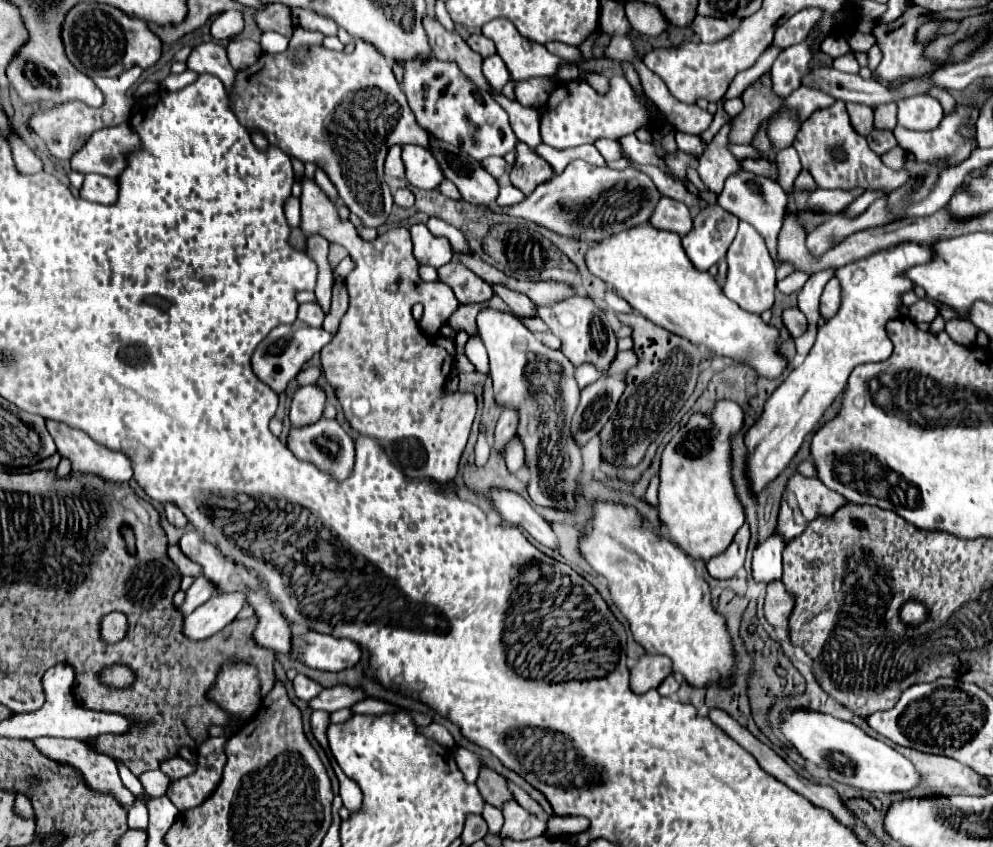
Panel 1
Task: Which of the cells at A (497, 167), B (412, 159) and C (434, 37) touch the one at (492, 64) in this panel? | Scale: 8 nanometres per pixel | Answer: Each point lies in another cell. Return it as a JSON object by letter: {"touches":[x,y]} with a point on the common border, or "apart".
{"A":"apart","B":"apart","C":{"touches":[484,75]}}

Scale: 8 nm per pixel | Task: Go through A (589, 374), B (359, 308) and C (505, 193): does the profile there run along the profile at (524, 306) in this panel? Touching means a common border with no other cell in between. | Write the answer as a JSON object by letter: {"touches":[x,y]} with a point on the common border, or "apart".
{"A":"apart","B":{"touches":[503,300]},"C":"apart"}

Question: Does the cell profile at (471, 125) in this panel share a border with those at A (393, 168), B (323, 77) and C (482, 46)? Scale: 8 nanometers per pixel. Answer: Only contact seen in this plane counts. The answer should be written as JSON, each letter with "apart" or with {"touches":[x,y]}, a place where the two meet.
{"A":"apart","B":{"touches":[412,110]},"C":"apart"}

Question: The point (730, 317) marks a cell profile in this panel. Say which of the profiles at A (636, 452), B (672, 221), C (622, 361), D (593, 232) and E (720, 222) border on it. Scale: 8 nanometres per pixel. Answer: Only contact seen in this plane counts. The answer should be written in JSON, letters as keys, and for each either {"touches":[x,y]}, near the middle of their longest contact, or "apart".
{"A":{"touches":[668,329]},"B":{"touches":[665,229]},"C":"apart","D":{"touches":[620,231]},"E":{"touches":[689,259]}}

